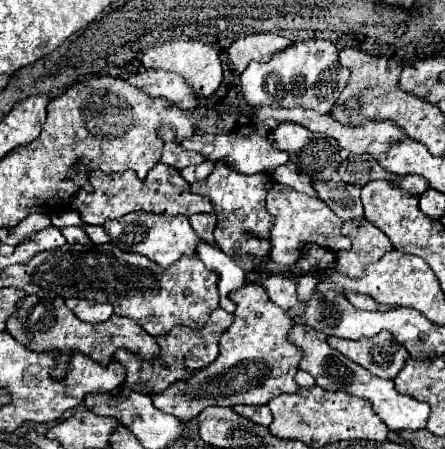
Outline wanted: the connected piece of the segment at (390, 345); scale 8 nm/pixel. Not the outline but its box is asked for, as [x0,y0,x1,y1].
[328,331,408,379]

